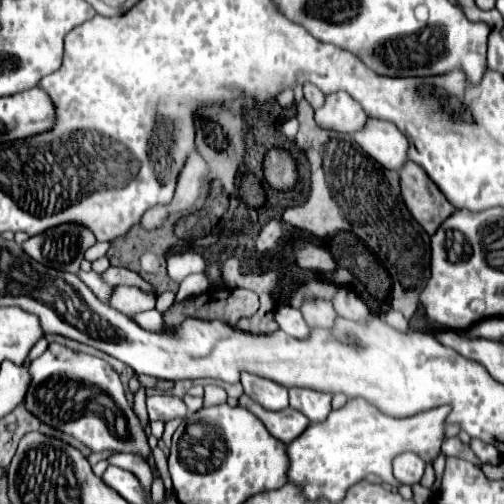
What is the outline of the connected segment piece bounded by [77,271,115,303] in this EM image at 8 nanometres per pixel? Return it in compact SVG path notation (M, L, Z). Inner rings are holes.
M79 271L77 273L77 277L97 295L97 299L99 301L103 301L103 303L109 303L109 299L111 299L111 295L113 295L113 285L111 283L107 283L103 277L101 277L101 273L95 273L95 271L89 271L89 273L85 273L85 271Z

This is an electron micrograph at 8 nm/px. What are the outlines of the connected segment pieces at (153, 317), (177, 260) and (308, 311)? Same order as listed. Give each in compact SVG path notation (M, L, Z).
M157 309L151 311L141 311L141 313L133 313L131 319L141 325L145 331L153 331L153 333L165 333L169 329L169 325L163 319L163 313L159 313Z
M186 250L170 254L167 257L167 271L169 277L177 283L181 283L191 273L203 273L207 264L201 254L194 250Z
M309 299L303 303L301 307L305 321L311 327L321 327L321 329L333 329L333 323L337 319L337 313L333 309L333 305L329 301L321 301L321 299Z

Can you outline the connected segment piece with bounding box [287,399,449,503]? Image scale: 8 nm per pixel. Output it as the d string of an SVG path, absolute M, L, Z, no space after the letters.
M349 399L345 407L331 411L329 417L321 423L311 423L295 441L287 445L287 457L289 457L289 473L287 481L297 485L301 495L307 501L329 501L329 503L341 503L345 499L345 493L349 487L353 487L357 481L365 479L367 475L375 473L383 481L391 483L391 461L395 455L411 451L417 453L427 463L439 453L443 443L443 431L445 431L445 417L449 415L449 407L437 407L429 409L425 413L417 413L413 417L389 417L381 413L375 405L371 405L365 399Z

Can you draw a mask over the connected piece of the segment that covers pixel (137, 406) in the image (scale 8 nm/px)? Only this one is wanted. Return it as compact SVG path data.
M141 387L137 393L135 393L135 403L133 403L133 409L141 421L141 425L145 427L147 425L147 411L145 411L145 387Z

